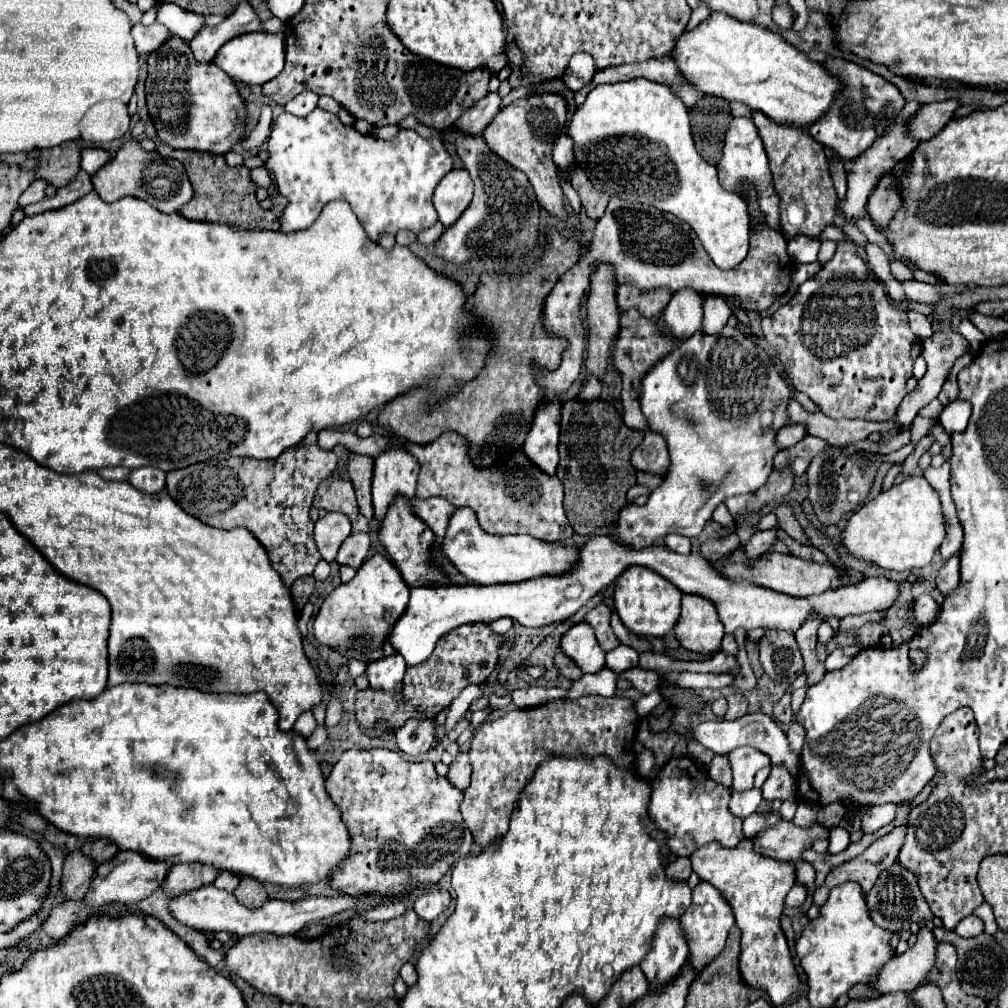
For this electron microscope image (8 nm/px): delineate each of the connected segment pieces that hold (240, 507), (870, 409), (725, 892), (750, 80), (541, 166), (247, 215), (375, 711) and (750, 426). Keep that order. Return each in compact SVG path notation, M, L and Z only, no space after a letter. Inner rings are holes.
M309 433L303 443L283 451L277 459L227 459L205 461L167 473L167 493L189 515L217 529L249 529L265 547L271 565L289 587L295 579L311 575L321 555L313 539L309 509L319 481L337 467L337 455L317 445L317 433Z
M849 237L837 243L835 257L823 269L799 285L795 297L761 321L763 335L777 351L789 383L805 393L831 419L887 421L895 417L905 397L905 383L913 375L913 361L921 353L921 341L907 325L907 313L887 301L885 285L875 279L857 255L857 243Z
M743 839L733 849L723 849L715 843L703 845L695 849L689 859L699 879L711 883L733 909L735 925L741 931L739 973L743 981L747 981L749 987L767 993L773 1005L785 1005L801 989L787 939L779 927L779 917L785 909L785 895L795 885L795 867L755 853L749 839Z
M719 11L711 13L695 29L683 31L672 54L679 72L703 94L745 103L751 111L761 111L779 125L807 129L825 117L833 99L843 91L839 77L787 43L781 33L755 23L735 21ZM729 67L733 73L725 71Z
M543 93L543 95L529 95L509 103L483 129L487 145L495 153L499 153L499 157L503 157L509 165L527 175L529 183L537 193L539 203L557 219L565 219L567 213L563 207L563 191L559 185L561 171L553 163L551 143L565 131L565 121L567 121L567 101L561 95Z
M159 145L161 155L175 157L185 163L189 181L193 185L193 199L179 209L177 213L195 219L195 221L211 221L211 223L227 223L227 225L237 225L243 229L269 229L269 231L279 231L279 219L273 211L259 209L259 201L255 197L257 185L249 177L249 169L245 165L229 167L229 187L223 181L223 171L227 169L225 159L221 155L211 155L211 153L199 153L199 151L183 151L183 149L171 149L167 145Z
M463 625L453 629L439 639L435 651L429 655L427 661L415 667L407 667L401 681L401 697L383 695L383 691L373 687L357 691L357 723L365 729L373 729L377 721L383 721L387 725L387 731L397 731L415 715L423 715L429 719L437 717L467 685L479 685L487 681L487 677L499 663L499 647L503 645L503 641L505 637L491 631L489 625Z
M725 325L719 335L695 333L685 339L679 349L647 373L641 385L641 411L647 417L649 427L661 433L667 441L671 457L669 473L643 507L631 503L619 511L615 531L611 533L611 537L615 537L613 541L631 549L645 549L659 543L661 537L669 533L695 537L711 519L713 509L727 497L755 493L763 487L773 469L773 457L781 451L775 437L777 431L789 423L789 399L791 389L781 377L777 365L741 329Z

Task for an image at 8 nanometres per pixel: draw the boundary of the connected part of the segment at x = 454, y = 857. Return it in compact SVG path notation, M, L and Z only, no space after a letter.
M371 749L371 751L345 751L341 759L333 765L327 777L327 793L333 803L341 809L341 819L349 831L351 847L345 861L341 861L331 877L329 887L347 895L363 893L403 893L407 895L415 887L439 883L439 879L469 853L473 837L463 825L459 805L463 801L463 791L455 789L447 777L437 775L431 761L409 763L403 761L397 751Z

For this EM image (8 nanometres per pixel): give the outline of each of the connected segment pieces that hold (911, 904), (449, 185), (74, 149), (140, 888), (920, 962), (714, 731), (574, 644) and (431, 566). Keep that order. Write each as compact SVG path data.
M893 865L891 871L883 873L877 879L871 893L867 895L867 907L869 907L869 917L873 919L873 923L891 933L909 929L911 923L927 923L933 919L933 913L925 901L925 897L921 895L919 885L915 885L915 875L907 873L901 865Z
M453 169L447 173L435 193L433 193L433 205L439 213L439 221L445 227L451 227L461 213L467 209L473 197L473 181L465 169Z
M69 141L67 145L57 145L55 149L43 149L33 173L37 179L45 179L49 185L65 187L81 169L79 157L81 149L75 141Z
M121 851L111 861L105 861L99 865L95 881L91 883L89 893L85 895L85 903L91 907L101 907L105 903L115 903L115 901L121 905L137 903L149 897L155 889L163 885L169 869L171 865L163 861L151 861L149 857L143 857L141 853L135 853L135 851Z
M927 927L917 933L917 943L909 947L901 957L891 957L879 971L879 975L869 983L877 993L907 991L917 989L921 979L933 969L935 963L935 937Z
M765 713L745 715L745 717L735 719L735 721L717 719L717 721L705 721L705 723L693 725L689 731L689 739L695 739L697 743L711 749L713 753L729 753L737 747L747 745L747 747L753 747L753 749L765 753L771 759L771 765L783 765L791 775L797 775L797 771L799 771L799 757L793 755L793 751L789 749L789 743L787 743L783 729L777 725L777 721L773 721Z
M587 623L573 625L561 637L561 649L583 673L597 673L605 667L605 651L599 649L595 633L591 633Z
M395 501L395 505L391 505L391 509L387 511L387 517L379 529L379 541L387 549L393 563L399 567L399 571L409 587L451 585L451 579L439 567L435 567L435 563L431 561L431 547L435 543L435 535L431 533L431 529L427 525L423 525L423 521L419 521L419 517L415 517L411 513L411 509L407 509L407 505L403 505L403 501Z

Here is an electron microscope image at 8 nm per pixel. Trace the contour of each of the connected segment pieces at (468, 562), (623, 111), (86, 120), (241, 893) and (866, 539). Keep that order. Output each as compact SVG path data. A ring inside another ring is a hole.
M461 507L453 513L451 525L443 539L443 551L451 563L473 583L493 585L493 583L519 583L535 577L557 577L569 573L579 561L579 547L563 543L543 543L535 537L515 535L515 537L491 537L483 533L471 509Z
M649 79L597 85L587 95L585 103L575 109L569 121L567 135L573 139L577 165L587 173L595 189L607 193L609 197L655 205L657 209L675 213L675 217L683 219L695 231L707 255L723 271L733 269L745 259L749 249L747 203L741 195L725 191L717 181L717 169L701 159L691 137L689 113L683 101L667 85Z
M101 101L93 105L83 117L81 139L103 143L123 137L129 131L131 117L127 113L127 105L117 101Z
M241 877L241 883L233 891L233 895L237 897L239 903L243 903L247 907L261 907L267 901L267 893L265 893L263 883L259 883L251 877Z
M909 477L857 509L841 533L847 553L859 561L869 561L887 571L909 571L925 567L941 541L945 539L945 521L941 501L925 477Z

